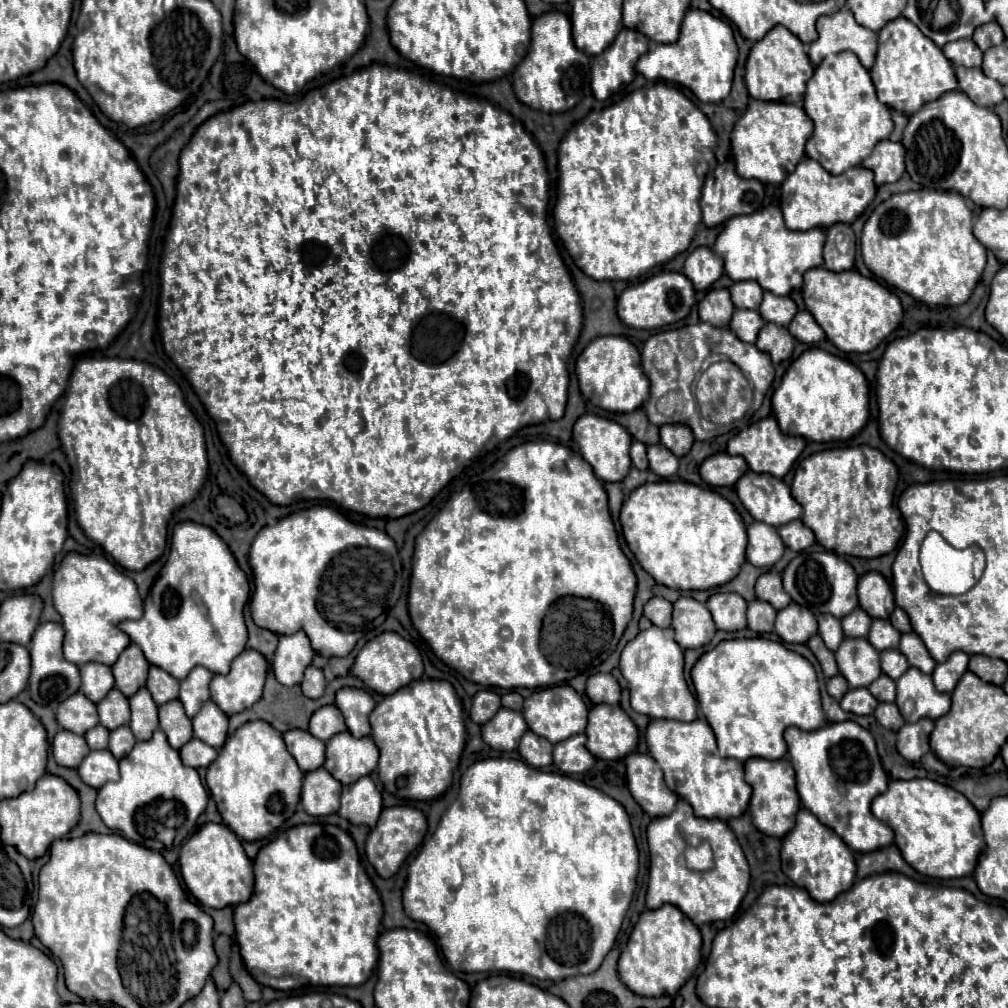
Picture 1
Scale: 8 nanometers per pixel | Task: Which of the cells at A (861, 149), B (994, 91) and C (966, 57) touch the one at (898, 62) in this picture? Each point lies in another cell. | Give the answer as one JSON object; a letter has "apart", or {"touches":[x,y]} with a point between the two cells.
{"A":{"touches":[876,92]},"B":{"touches":[956,77]},"C":{"touches":[947,57]}}

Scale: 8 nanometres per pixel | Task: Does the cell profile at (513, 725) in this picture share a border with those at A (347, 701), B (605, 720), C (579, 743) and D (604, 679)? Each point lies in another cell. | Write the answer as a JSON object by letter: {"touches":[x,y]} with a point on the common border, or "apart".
{"A":"apart","B":"apart","C":"apart","D":"apart"}

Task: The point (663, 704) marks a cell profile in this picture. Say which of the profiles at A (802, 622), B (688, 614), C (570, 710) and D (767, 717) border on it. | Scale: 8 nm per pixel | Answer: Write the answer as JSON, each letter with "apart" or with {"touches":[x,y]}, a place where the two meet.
{"A":"apart","B":{"touches":[675,639]},"C":"apart","D":{"touches":[696,703]}}

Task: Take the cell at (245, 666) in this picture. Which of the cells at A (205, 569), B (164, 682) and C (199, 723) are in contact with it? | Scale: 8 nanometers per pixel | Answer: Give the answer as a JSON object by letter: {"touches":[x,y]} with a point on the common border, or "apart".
{"A":{"touches":[230,664]},"B":"apart","C":{"touches":[219,707]}}

